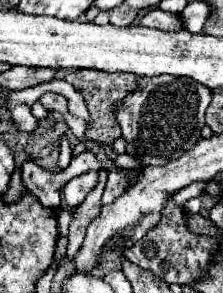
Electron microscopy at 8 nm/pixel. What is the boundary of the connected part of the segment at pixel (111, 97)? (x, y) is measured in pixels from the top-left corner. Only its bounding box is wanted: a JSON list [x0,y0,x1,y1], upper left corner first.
[65,68,135,146]

